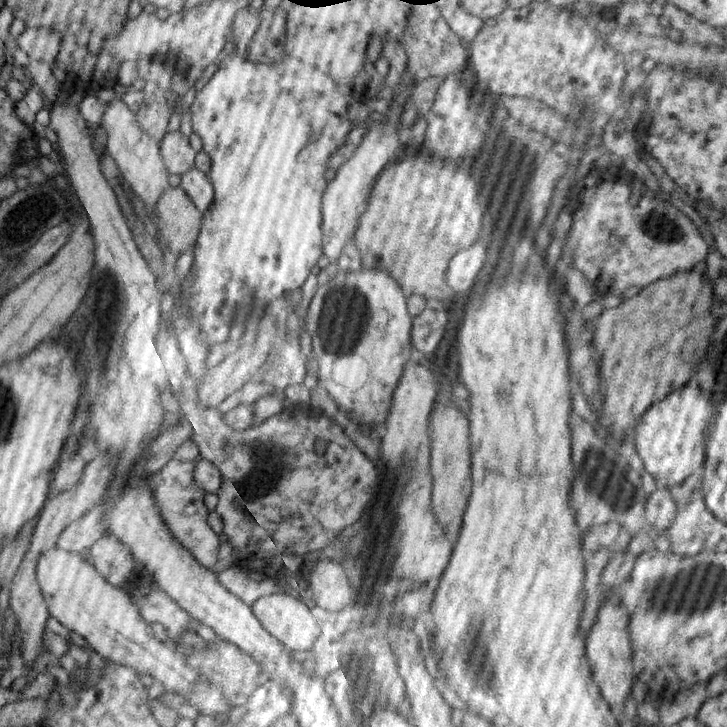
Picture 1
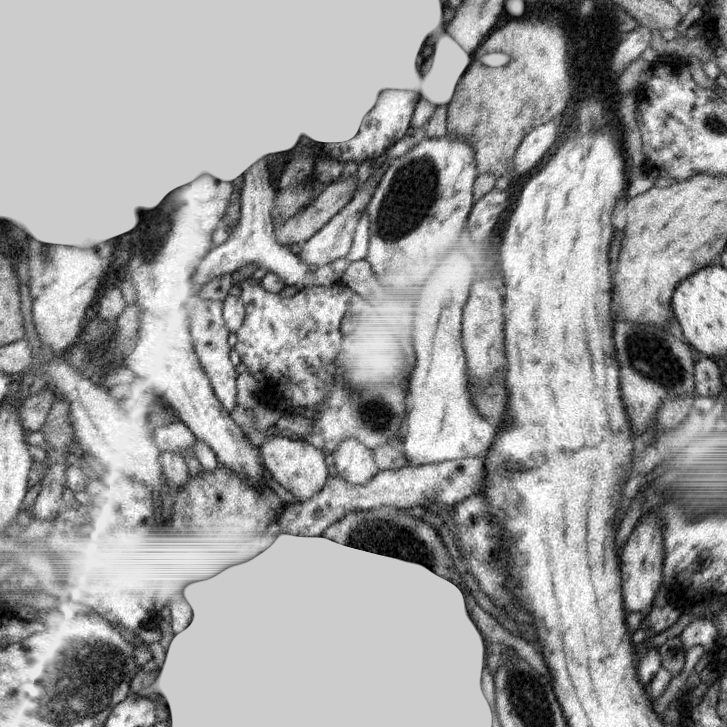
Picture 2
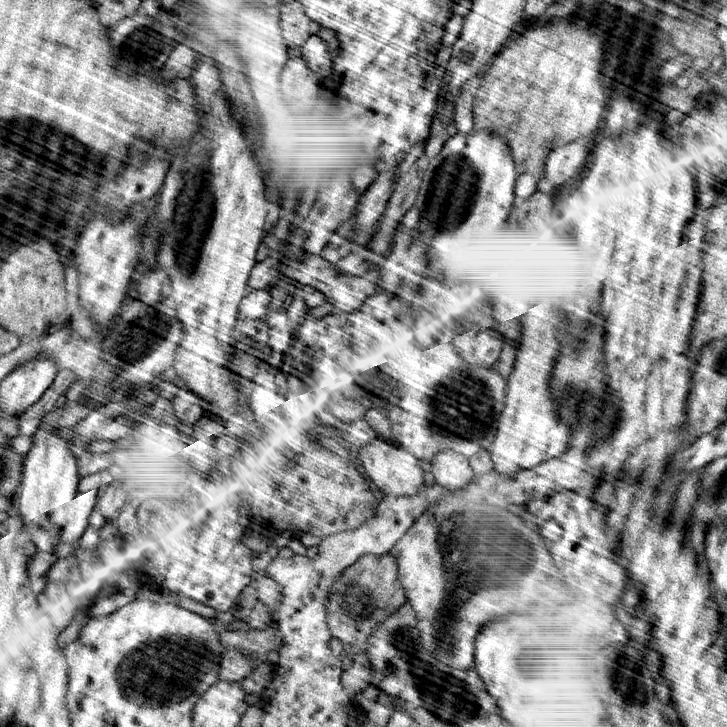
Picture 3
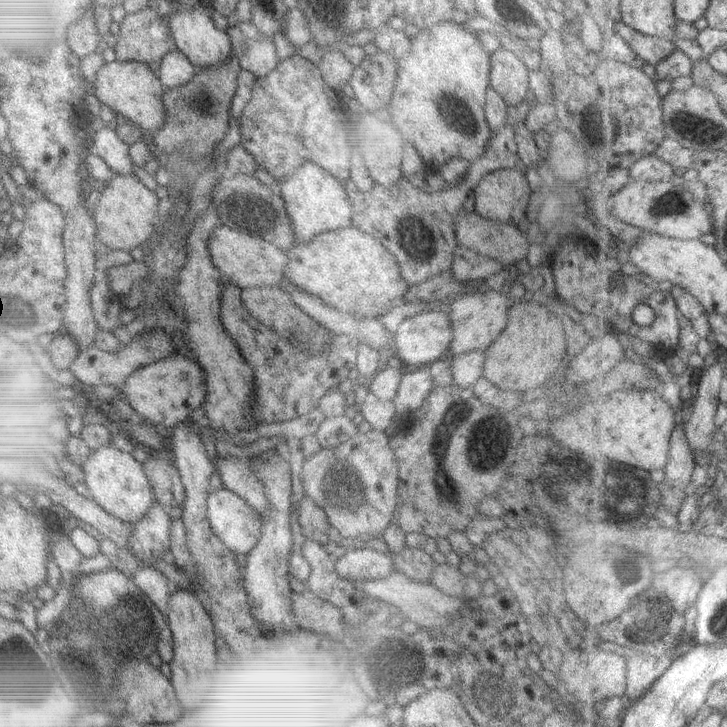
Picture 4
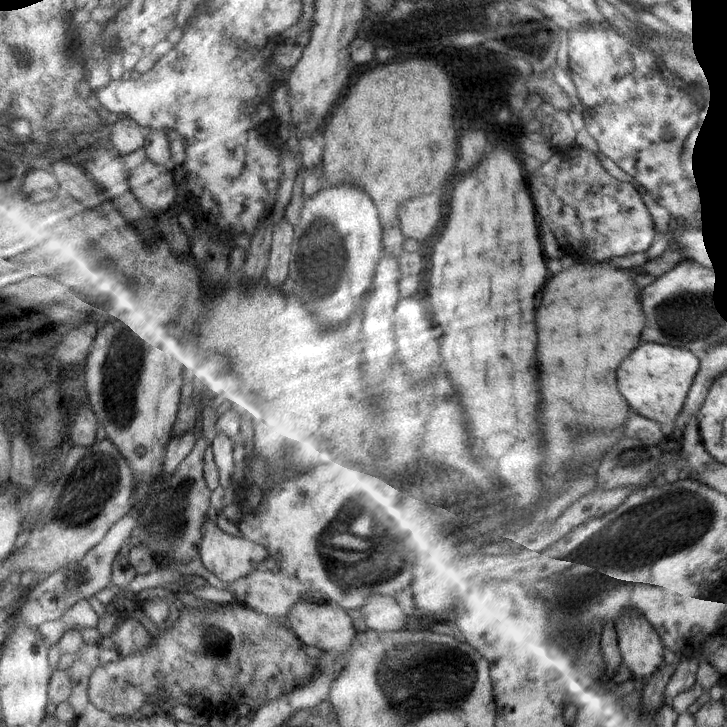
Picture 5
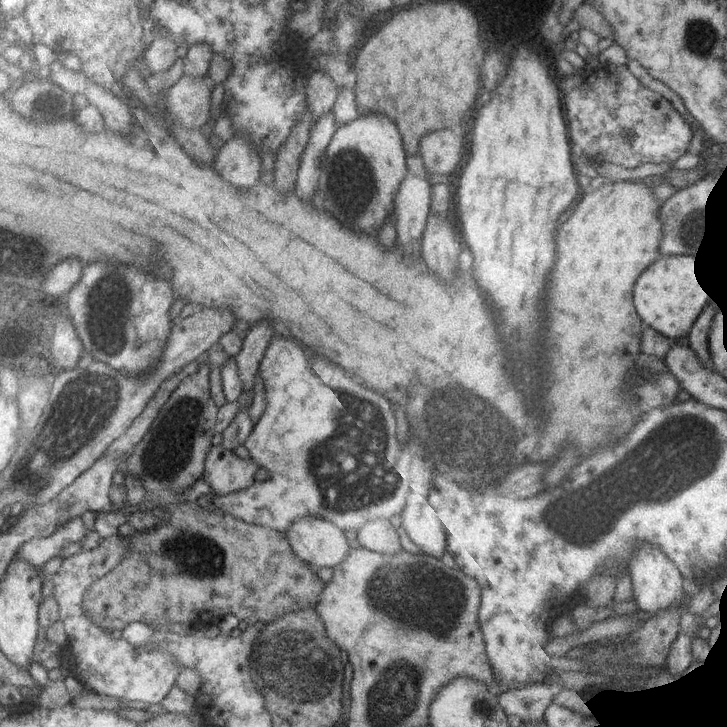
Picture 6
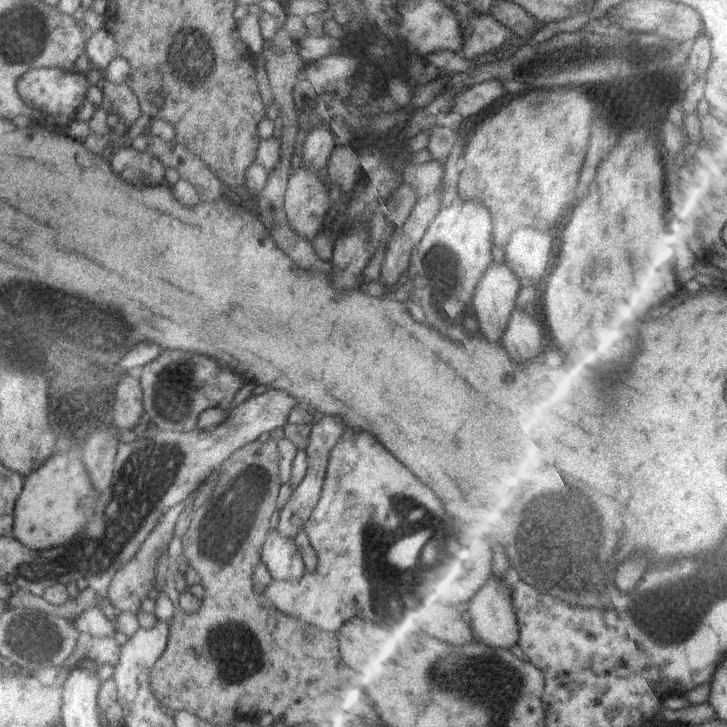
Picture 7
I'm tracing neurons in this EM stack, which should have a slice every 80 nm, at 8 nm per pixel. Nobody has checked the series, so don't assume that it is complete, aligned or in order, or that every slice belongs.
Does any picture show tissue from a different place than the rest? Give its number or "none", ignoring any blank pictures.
4

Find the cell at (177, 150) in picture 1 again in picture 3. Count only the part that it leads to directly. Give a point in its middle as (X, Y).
(294, 22)

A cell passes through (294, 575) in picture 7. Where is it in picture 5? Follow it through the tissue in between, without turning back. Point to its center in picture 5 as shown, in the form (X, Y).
(227, 558)

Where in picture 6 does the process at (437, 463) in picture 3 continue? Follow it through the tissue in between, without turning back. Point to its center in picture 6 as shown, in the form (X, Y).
(378, 535)

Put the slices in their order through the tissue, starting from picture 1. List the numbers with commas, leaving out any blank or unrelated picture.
1, 2, 3, 5, 6, 7

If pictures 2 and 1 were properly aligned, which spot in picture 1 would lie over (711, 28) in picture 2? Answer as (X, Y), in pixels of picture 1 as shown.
(641, 138)

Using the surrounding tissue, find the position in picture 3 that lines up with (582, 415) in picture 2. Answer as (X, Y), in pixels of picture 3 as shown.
(657, 410)

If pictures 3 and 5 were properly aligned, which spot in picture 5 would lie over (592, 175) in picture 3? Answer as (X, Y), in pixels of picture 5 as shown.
(455, 226)

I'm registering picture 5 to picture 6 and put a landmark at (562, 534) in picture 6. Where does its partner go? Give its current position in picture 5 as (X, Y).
(563, 618)

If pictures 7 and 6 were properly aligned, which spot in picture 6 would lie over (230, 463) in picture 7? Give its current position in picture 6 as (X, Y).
(165, 397)

